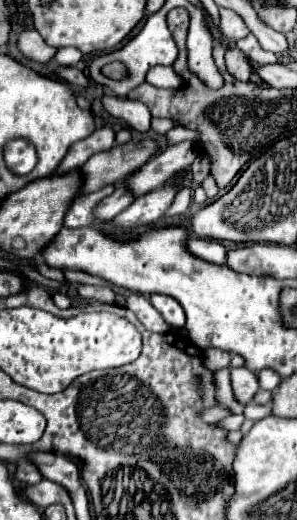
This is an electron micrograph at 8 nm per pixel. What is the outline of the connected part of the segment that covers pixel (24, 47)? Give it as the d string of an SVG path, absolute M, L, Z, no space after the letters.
M24 30L18 36L18 50L30 58L32 62L50 62L52 56L56 54L56 50L52 46L46 46L46 42L42 40L42 36L36 30Z

